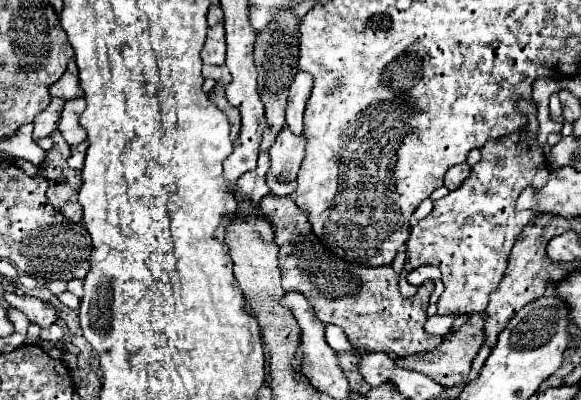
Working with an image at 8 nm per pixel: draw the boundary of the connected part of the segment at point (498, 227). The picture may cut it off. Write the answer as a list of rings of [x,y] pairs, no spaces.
[[[522,128],[510,136],[486,142],[486,146],[482,148],[482,160],[472,166],[472,172],[462,182],[462,186],[436,200],[434,210],[424,220],[412,226],[410,238],[406,242],[406,270],[414,270],[424,264],[434,264],[440,268],[444,292],[438,300],[438,314],[474,314],[486,310],[488,294],[498,288],[512,246],[520,238],[522,230],[540,214],[534,210],[516,210],[516,200],[524,188],[540,190],[546,184],[546,178],[550,178],[550,168],[546,166],[544,152],[536,144],[536,138],[526,136],[526,128]]]

